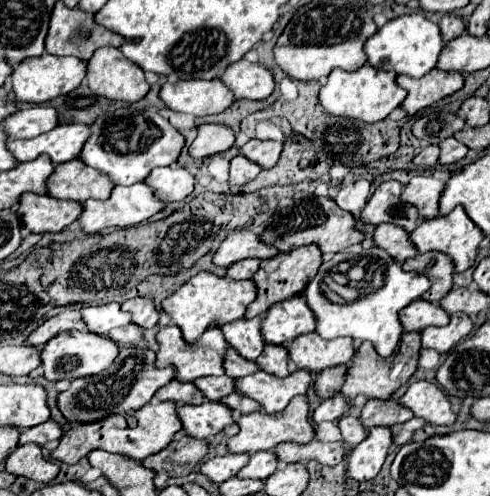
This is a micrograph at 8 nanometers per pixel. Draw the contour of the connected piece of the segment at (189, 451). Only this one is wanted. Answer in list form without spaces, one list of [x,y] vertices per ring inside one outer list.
[[[179,431],[175,439],[159,453],[143,459],[143,465],[155,473],[167,473],[169,477],[189,475],[193,467],[207,455],[209,443],[205,439],[195,439],[185,431]]]

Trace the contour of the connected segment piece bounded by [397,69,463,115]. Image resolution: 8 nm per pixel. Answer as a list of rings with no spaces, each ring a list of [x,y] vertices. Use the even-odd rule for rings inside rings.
[[[431,69],[427,75],[419,79],[397,75],[397,83],[407,91],[407,97],[401,103],[401,109],[407,115],[415,115],[417,111],[433,105],[435,101],[459,91],[463,87],[463,77],[457,71]]]

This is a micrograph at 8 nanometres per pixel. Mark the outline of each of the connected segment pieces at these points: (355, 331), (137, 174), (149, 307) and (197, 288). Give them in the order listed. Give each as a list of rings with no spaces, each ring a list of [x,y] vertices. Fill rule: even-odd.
[[[381,247],[363,249],[361,253],[335,253],[319,267],[315,279],[305,287],[303,295],[317,317],[317,333],[323,339],[353,337],[371,341],[381,357],[389,357],[403,335],[399,311],[419,299],[431,287],[425,275],[403,271]]]
[[[121,107],[99,115],[89,127],[91,135],[83,145],[79,159],[85,165],[105,173],[115,185],[139,183],[151,169],[175,163],[185,145],[185,137],[165,117],[135,107]]]
[[[145,295],[135,297],[135,299],[125,301],[121,307],[123,307],[123,311],[129,311],[133,315],[133,323],[137,323],[143,329],[155,327],[159,321],[159,309],[155,307],[151,297],[145,297]]]
[[[199,273],[191,277],[181,289],[177,289],[171,297],[163,299],[161,309],[171,315],[171,321],[181,327],[185,341],[193,343],[199,339],[205,329],[217,321],[219,325],[225,325],[229,321],[245,317],[245,309],[249,303],[255,301],[255,283],[253,281],[233,281],[227,277],[219,277],[215,273]]]

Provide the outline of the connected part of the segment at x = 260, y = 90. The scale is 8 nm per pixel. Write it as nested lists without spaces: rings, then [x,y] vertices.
[[[245,59],[231,63],[221,75],[221,81],[235,99],[267,99],[275,87],[273,75],[265,65],[249,63]]]

